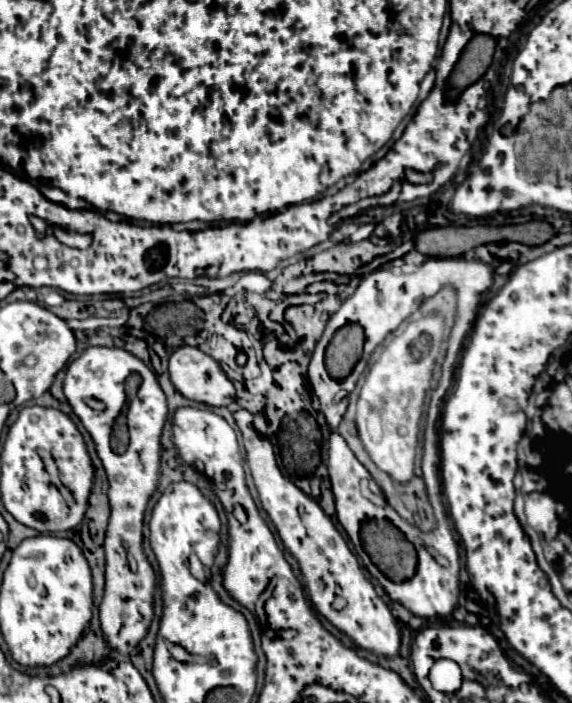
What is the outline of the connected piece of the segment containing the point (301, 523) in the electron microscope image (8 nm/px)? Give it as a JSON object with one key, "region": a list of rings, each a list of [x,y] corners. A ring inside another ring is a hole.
{"region":[[[239,408],[233,412],[233,418],[243,434],[243,444],[247,452],[247,464],[251,476],[255,480],[259,500],[263,510],[273,520],[285,548],[297,558],[301,574],[305,578],[311,602],[317,612],[323,614],[333,626],[345,632],[357,646],[371,650],[373,654],[383,654],[393,658],[399,652],[399,626],[393,618],[389,606],[379,598],[373,584],[365,578],[358,559],[347,546],[341,532],[335,528],[331,518],[323,512],[323,508],[301,492],[289,478],[285,478],[275,462],[273,444],[263,438],[253,426],[253,414]],[[333,596],[345,596],[347,606],[341,610],[333,610]]]}

